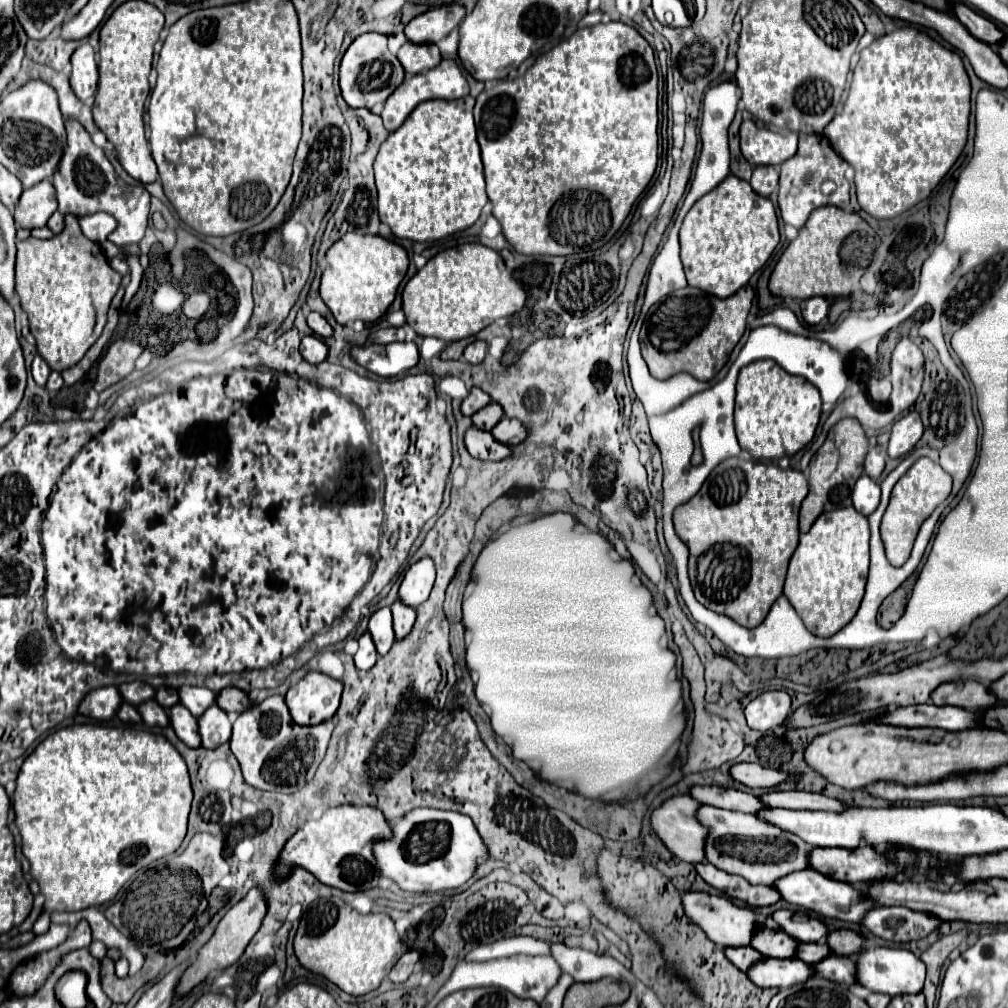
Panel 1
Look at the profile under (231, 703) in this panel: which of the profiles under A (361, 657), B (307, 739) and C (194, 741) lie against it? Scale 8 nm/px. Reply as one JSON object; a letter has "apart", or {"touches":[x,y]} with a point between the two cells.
{"A":"apart","B":{"touches":[246,710]},"C":"apart"}

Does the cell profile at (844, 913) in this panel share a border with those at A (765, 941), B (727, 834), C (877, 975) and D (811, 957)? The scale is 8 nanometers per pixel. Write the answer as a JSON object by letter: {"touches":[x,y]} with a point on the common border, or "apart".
{"A":"apart","B":{"touches":[788,874]},"C":"apart","D":"apart"}

